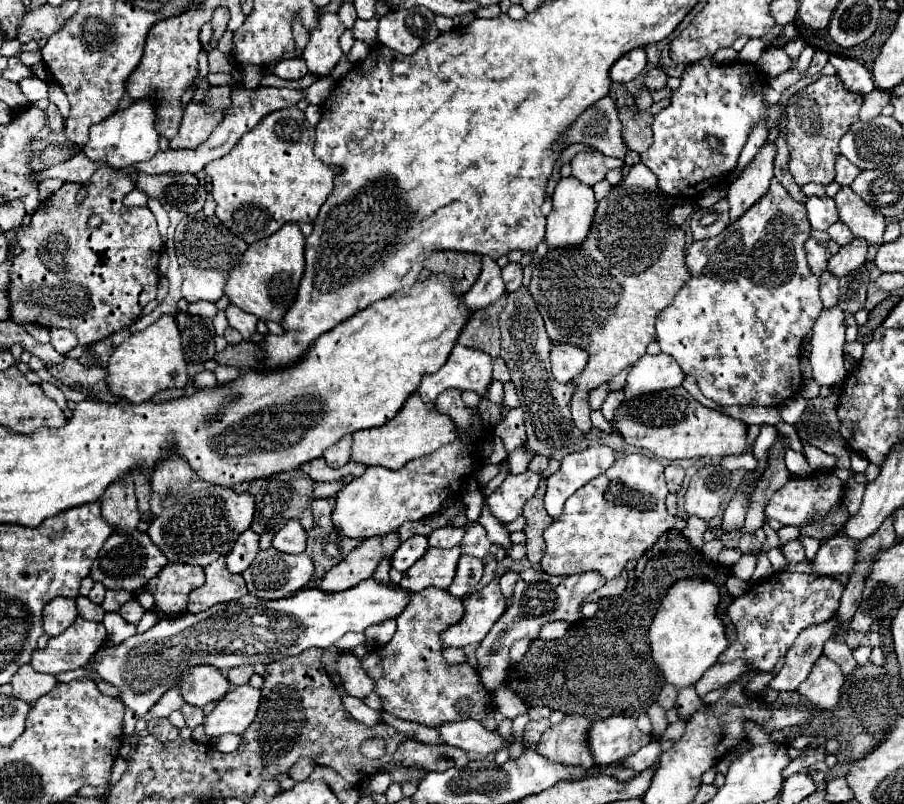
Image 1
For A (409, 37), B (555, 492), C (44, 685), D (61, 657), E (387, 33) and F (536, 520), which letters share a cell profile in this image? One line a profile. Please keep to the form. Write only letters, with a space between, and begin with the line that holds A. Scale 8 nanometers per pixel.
A E
B
C
D
F

